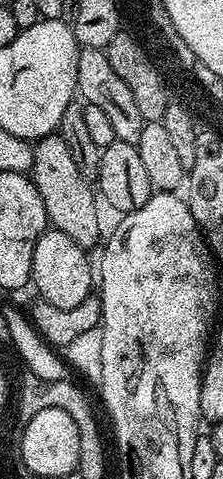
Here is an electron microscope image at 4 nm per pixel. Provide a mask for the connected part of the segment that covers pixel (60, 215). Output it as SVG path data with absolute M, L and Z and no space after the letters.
M59 133L47 134L33 145L30 177L38 188L38 196L42 196L42 204L46 208L51 229L66 232L70 240L85 248L92 248L96 241L101 241L100 210L96 207L97 195L82 176L82 172L78 172L78 164L74 160L72 149Z

